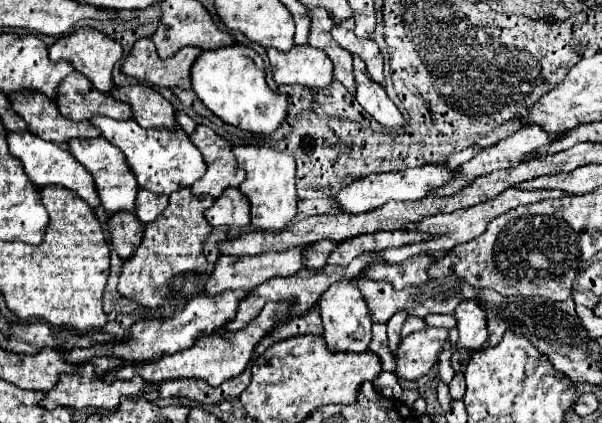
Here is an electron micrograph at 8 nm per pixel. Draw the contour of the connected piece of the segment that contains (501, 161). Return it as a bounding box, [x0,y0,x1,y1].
[430,127,558,195]

